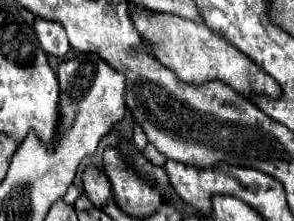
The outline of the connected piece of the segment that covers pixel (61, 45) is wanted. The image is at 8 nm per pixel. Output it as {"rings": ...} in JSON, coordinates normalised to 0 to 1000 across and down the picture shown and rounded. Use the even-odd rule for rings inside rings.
{"rings":[[[119,77],[112,131],[119,131],[126,176],[153,240],[187,249],[187,258],[221,258],[221,240],[235,231],[235,186],[228,186],[228,158],[207,113],[187,113],[180,95]]]}

